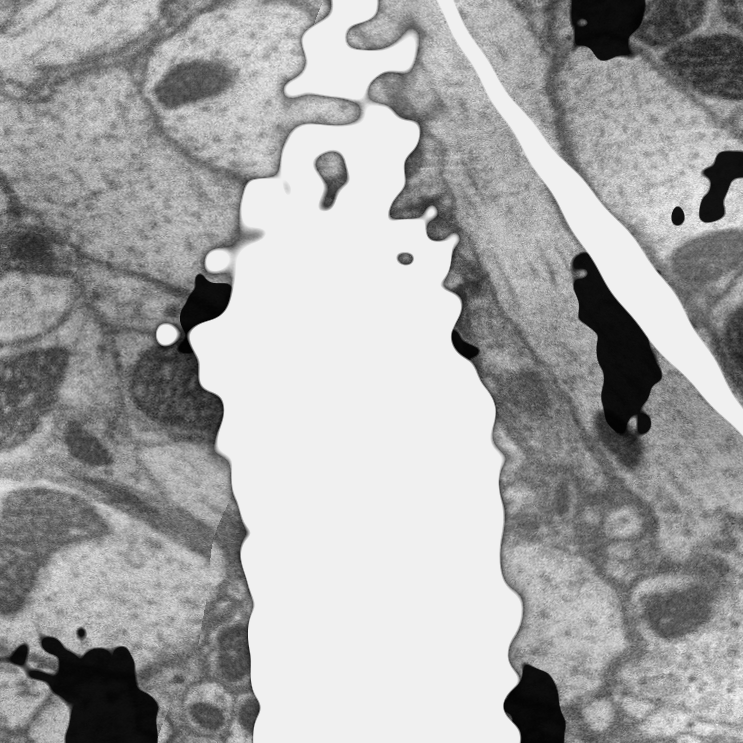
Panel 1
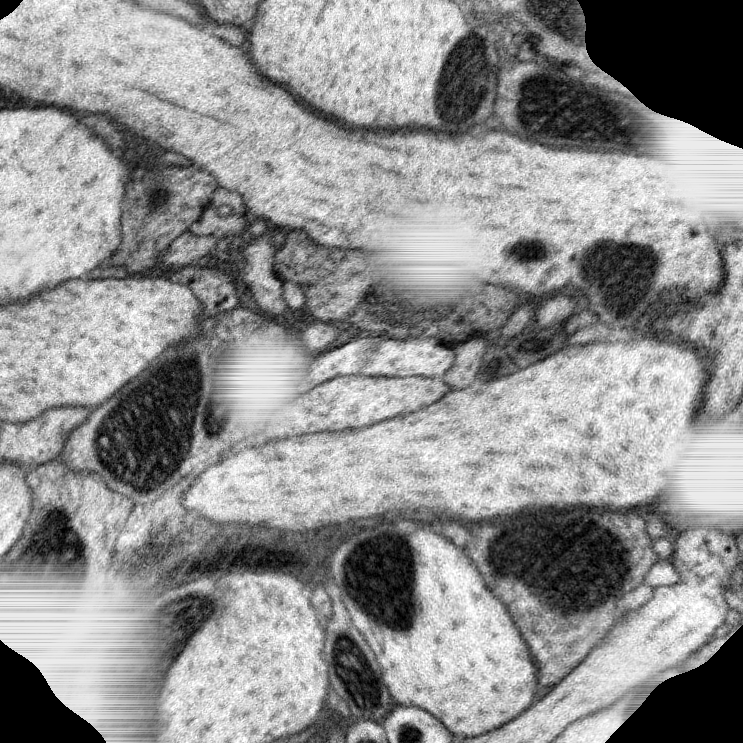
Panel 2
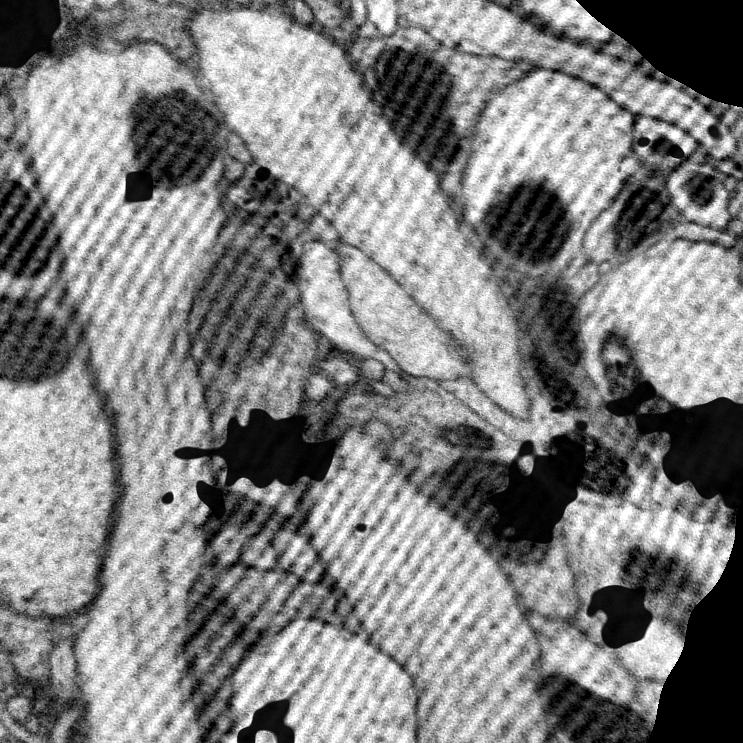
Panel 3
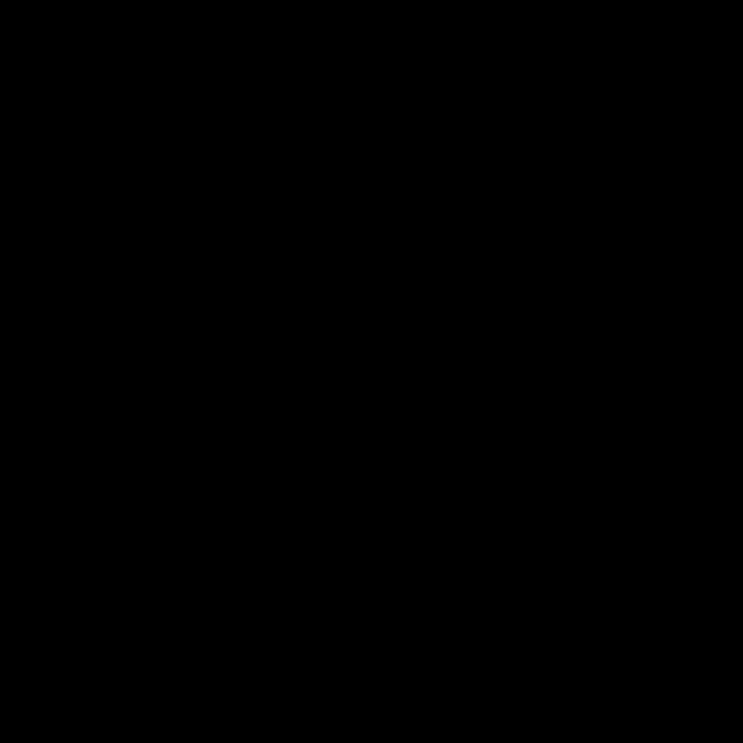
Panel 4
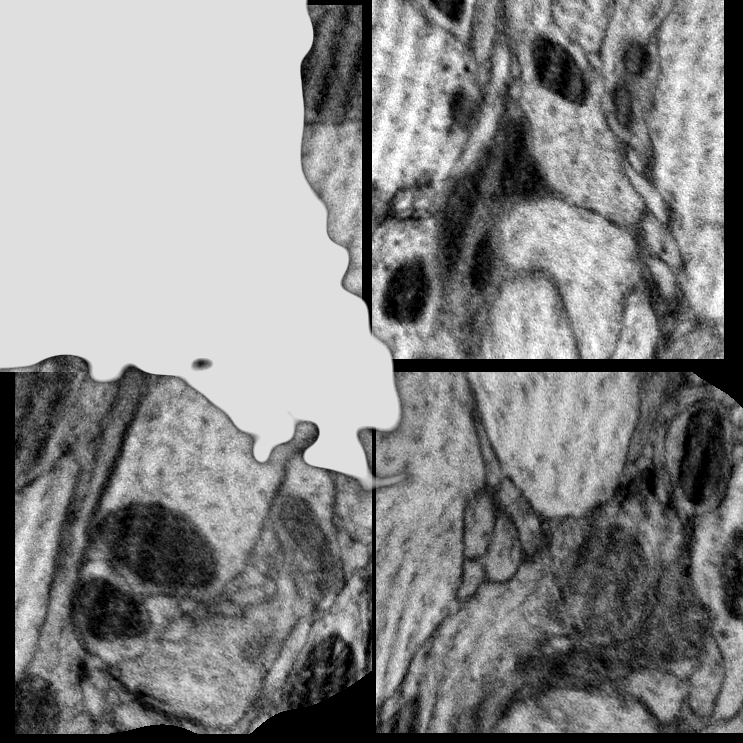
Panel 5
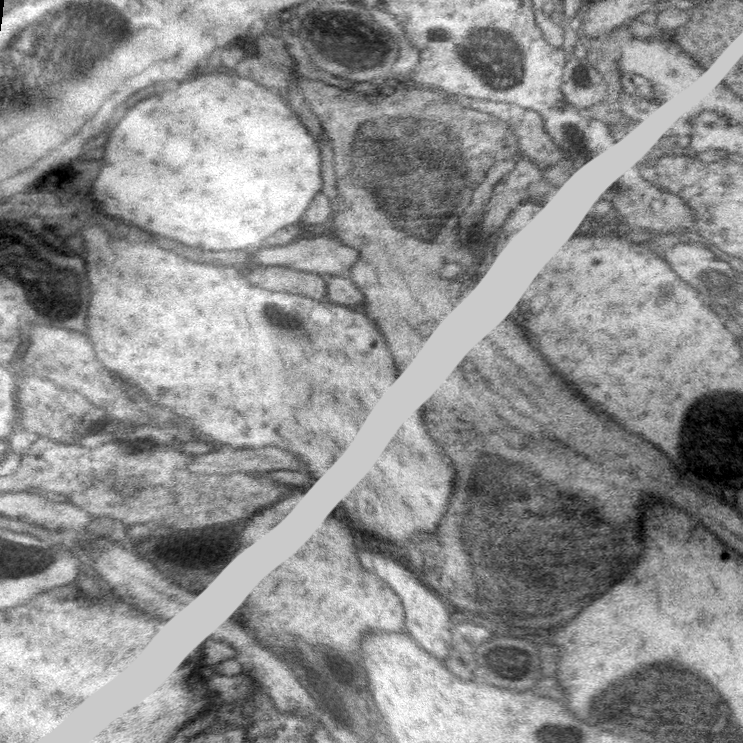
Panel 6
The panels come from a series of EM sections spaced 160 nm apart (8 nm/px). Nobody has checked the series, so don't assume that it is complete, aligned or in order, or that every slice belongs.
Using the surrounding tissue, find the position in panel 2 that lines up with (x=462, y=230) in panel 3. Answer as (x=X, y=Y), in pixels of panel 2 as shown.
(x=410, y=517)

